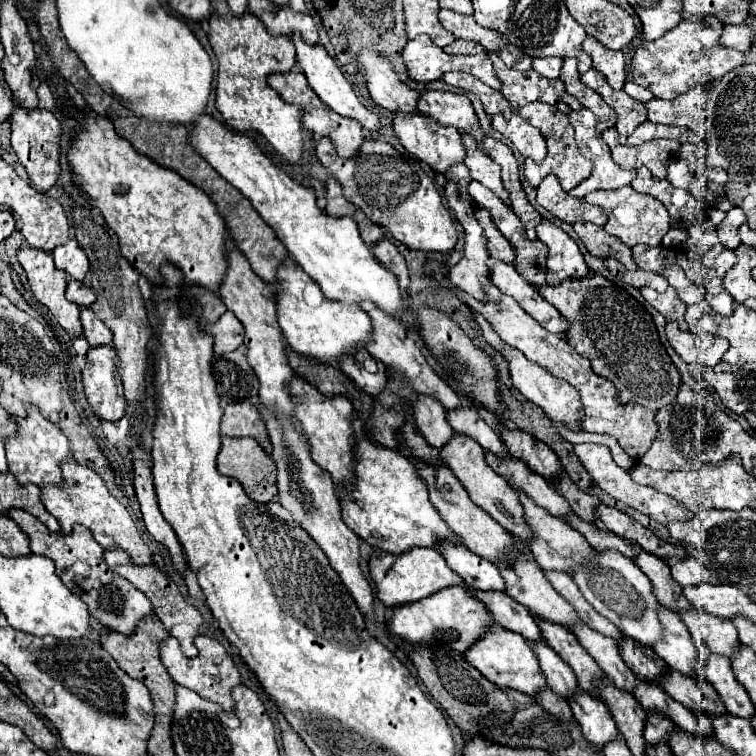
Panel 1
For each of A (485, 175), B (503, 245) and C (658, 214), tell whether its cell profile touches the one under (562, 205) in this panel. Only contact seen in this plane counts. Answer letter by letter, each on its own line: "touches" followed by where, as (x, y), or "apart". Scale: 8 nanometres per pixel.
A: apart
B: apart
C: touches (600, 208)

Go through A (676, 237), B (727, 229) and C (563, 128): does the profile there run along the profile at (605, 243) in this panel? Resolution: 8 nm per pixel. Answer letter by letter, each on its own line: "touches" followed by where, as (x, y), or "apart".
A: apart
B: apart
C: apart

